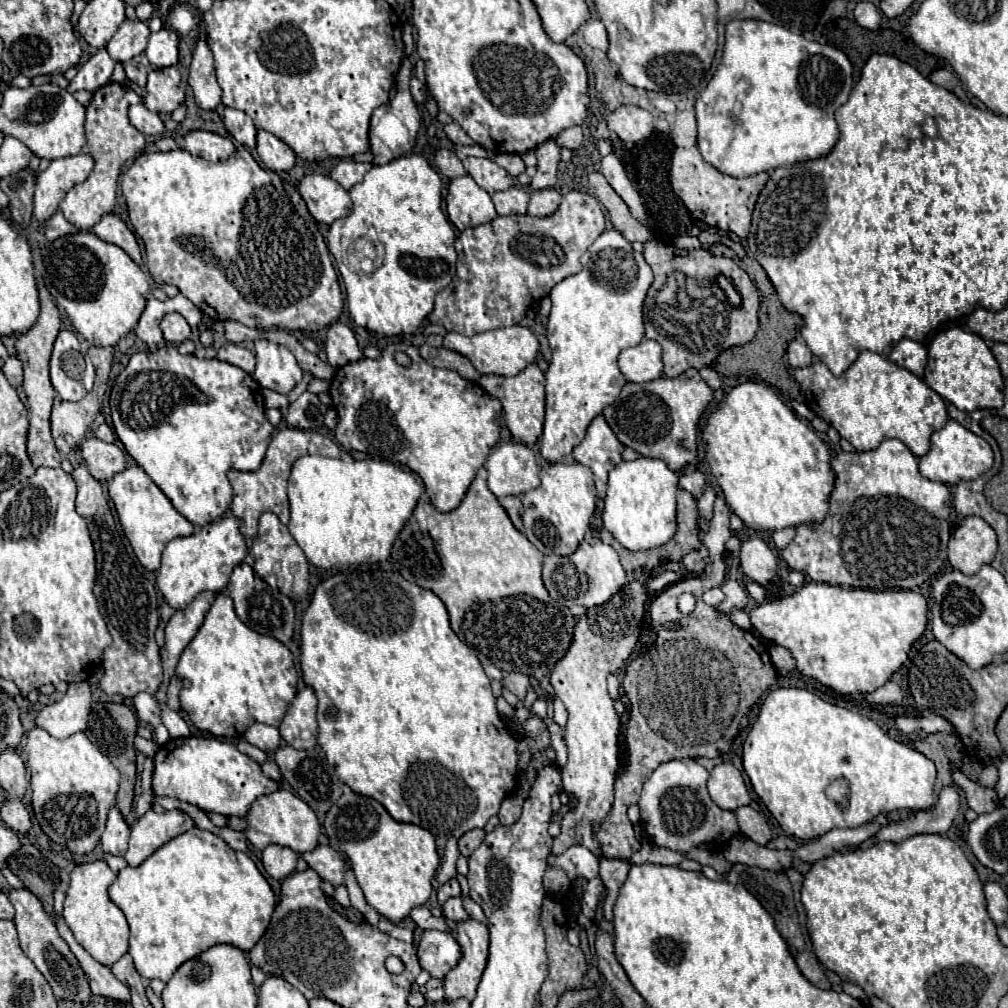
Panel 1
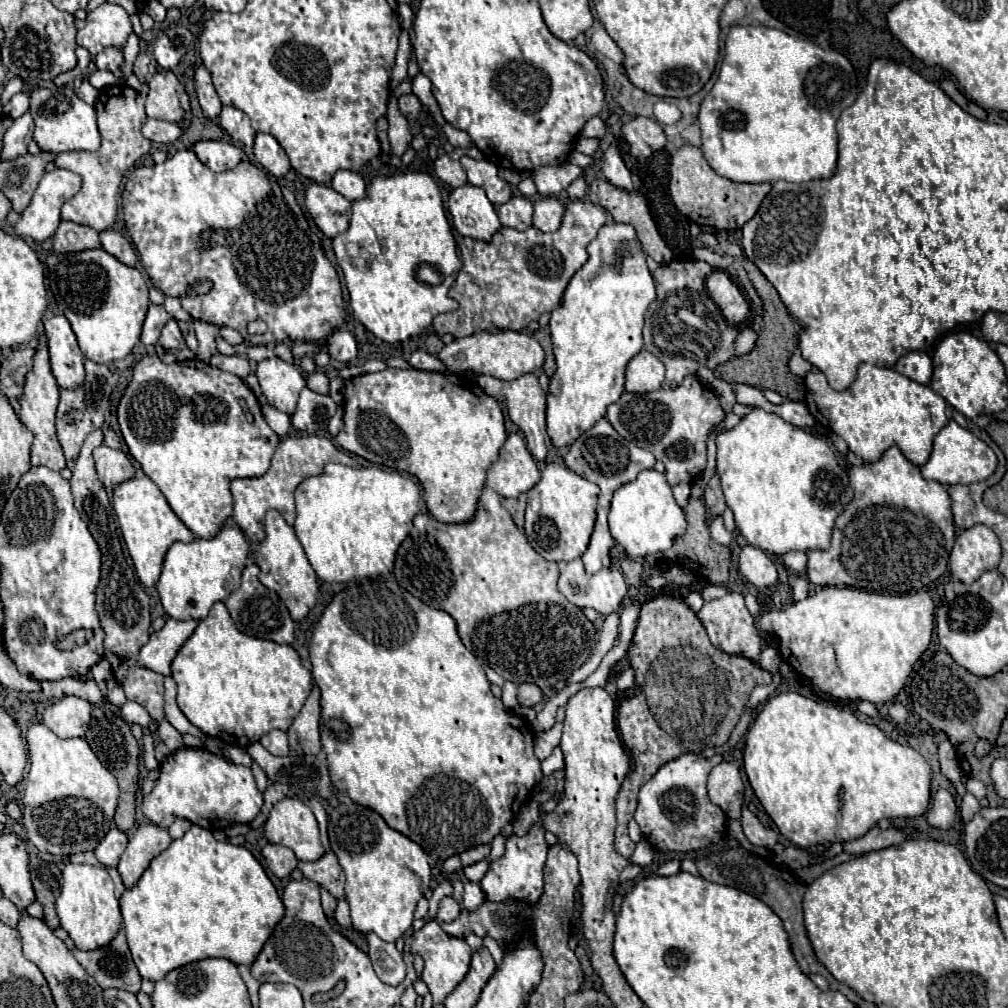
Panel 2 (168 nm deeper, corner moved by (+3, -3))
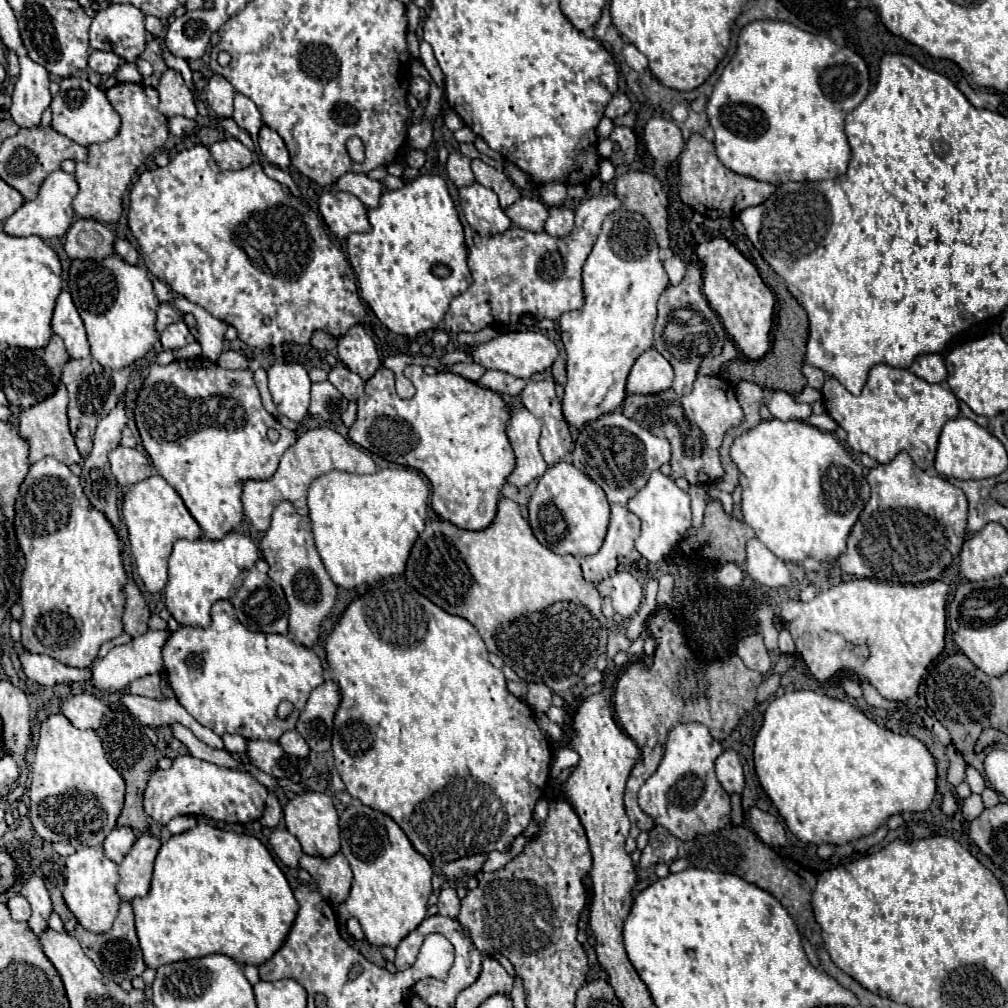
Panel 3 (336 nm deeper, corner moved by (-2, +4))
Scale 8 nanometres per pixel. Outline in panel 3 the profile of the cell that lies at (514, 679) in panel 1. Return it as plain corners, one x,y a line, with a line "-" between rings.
530,683
526,703
534,713
544,713
550,707
552,691
544,683

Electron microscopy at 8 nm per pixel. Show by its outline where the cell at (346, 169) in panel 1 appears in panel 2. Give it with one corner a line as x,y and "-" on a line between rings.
339,170
331,182
333,190
337,190
341,196
345,196
349,202
361,200
365,194
365,180
361,174
351,172
351,170

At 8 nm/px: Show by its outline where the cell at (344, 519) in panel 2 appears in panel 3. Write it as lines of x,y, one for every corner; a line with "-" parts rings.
404,466
378,469
370,475
330,471
314,479
308,489
312,533
332,581
350,589
404,573
408,553
424,529
428,495
424,477

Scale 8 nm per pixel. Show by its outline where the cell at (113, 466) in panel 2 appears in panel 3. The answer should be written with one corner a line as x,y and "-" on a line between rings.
118,445
108,453
108,459
112,465
112,473
120,485
132,485
152,475
152,465
148,457
136,449

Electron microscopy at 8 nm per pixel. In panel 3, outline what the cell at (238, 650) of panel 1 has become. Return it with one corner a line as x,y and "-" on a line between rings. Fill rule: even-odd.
216,601
212,605
212,623
208,627
190,627
184,625
174,631
168,643
162,649
164,667
168,671
168,681
180,701
180,705
204,727
212,729
216,735
236,733
244,739
264,739
278,741
284,731
296,727
298,715
304,709
308,695
314,687
324,683
322,663
304,645
296,645
286,635
268,635
248,631
234,615
234,607
230,601
-
282,701
290,701
294,705
292,713
286,719
280,719
276,709

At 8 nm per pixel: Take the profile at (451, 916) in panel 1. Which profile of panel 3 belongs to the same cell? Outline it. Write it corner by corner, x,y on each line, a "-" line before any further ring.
446,887
446,889
440,891
438,909
440,909
440,915
444,915
444,917
456,917
458,915
458,911
460,911
460,897
456,895
456,891
452,887

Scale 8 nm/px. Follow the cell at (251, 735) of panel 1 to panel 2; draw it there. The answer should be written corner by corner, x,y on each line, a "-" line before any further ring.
273,730
269,734
265,734
261,740
265,750
269,750
273,756
287,756
289,754
289,742
287,742
287,734
281,730

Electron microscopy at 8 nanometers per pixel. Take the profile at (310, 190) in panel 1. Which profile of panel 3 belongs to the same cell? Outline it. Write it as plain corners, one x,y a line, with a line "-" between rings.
328,189
320,195
318,209
320,209
328,229
340,239
346,239
350,233
370,229
368,217
366,217
366,207
352,193

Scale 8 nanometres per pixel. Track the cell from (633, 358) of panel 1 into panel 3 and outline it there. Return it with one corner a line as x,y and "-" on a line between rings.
650,347
636,359
628,375
626,391
642,395
660,393
672,385
672,379
674,379
672,365
654,347

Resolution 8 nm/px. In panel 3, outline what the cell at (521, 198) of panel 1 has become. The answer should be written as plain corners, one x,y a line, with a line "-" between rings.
524,195
516,203
506,207
506,215
516,227
538,233
538,231
544,231
544,221
548,217
548,211
538,197

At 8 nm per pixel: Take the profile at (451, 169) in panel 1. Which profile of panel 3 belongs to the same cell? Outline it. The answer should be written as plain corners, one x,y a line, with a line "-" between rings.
454,151
454,153
448,155
446,171
448,171
450,181
456,187
466,187
466,185
472,185
476,181
474,179
474,173
470,169
470,159
466,155
462,155
460,151

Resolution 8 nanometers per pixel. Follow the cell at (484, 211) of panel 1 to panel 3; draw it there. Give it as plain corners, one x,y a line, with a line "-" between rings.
480,183
460,189
460,207
472,231
480,235
502,233
512,225
498,203
498,195

